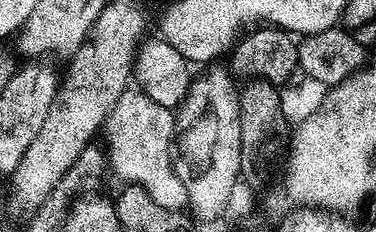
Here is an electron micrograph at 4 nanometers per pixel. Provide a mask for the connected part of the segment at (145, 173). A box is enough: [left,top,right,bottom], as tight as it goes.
[102,88,188,212]

